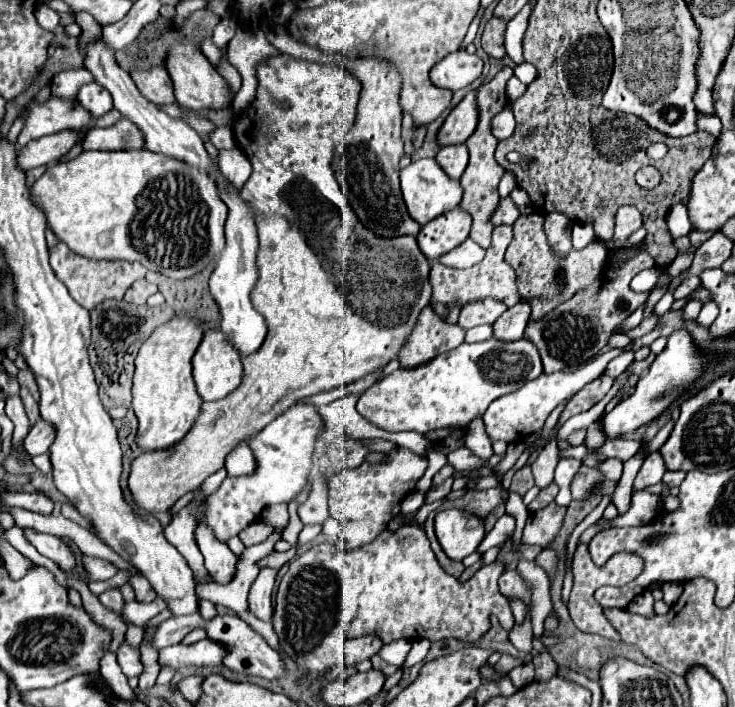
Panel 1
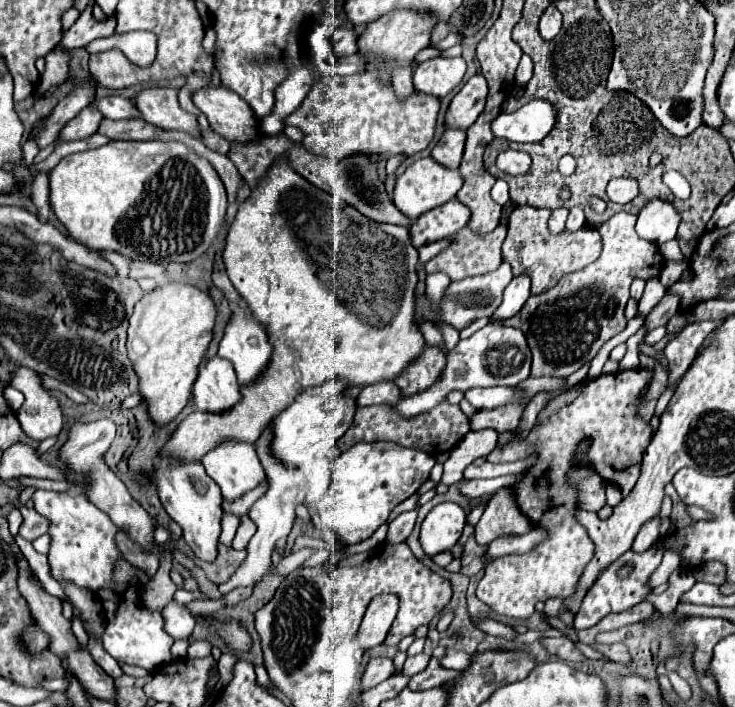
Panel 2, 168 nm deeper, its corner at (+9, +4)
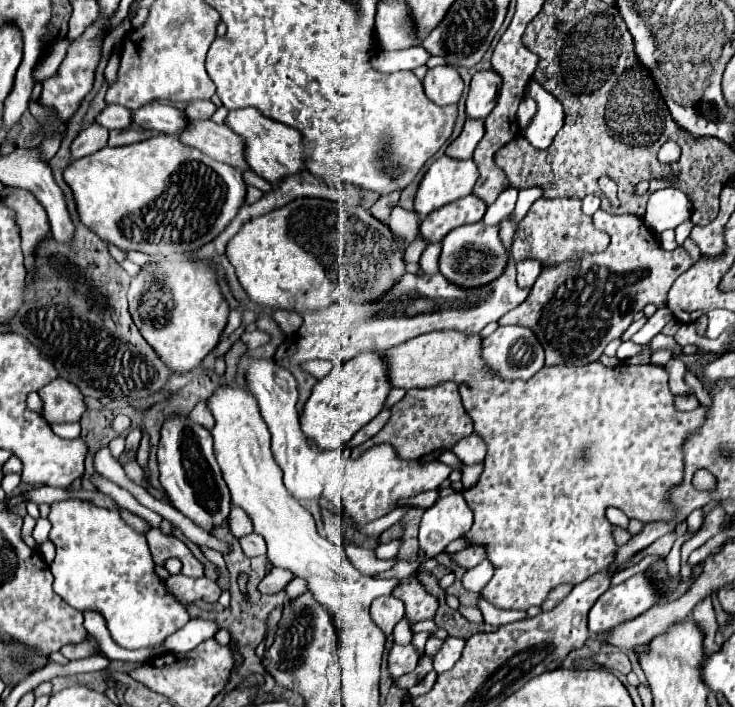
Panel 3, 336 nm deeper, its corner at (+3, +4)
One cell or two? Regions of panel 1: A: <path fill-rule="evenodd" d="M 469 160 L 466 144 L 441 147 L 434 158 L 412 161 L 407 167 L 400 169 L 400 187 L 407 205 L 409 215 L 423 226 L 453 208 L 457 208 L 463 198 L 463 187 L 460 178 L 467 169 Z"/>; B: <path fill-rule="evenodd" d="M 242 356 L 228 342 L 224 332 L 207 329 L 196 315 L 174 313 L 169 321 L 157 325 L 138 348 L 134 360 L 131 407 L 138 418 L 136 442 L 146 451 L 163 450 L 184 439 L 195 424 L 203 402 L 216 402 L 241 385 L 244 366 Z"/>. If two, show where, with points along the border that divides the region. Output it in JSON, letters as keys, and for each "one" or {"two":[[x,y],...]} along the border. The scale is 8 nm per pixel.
{"A":{"two":[[436,159],[438,165],[451,178],[459,180]]},"B":{"two":[[205,328],[202,339],[191,359],[191,372],[195,389],[203,401]]}}

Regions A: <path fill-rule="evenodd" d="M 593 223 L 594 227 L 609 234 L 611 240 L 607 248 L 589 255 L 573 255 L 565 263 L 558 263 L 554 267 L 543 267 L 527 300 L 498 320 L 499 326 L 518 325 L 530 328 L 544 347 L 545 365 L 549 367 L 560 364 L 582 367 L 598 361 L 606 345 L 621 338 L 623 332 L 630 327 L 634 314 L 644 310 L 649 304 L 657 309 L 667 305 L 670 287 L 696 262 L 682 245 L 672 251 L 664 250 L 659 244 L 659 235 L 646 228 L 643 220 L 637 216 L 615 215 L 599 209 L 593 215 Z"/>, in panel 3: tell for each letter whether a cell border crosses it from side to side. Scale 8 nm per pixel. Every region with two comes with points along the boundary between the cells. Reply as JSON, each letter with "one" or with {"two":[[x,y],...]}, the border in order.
{"A":"one"}

